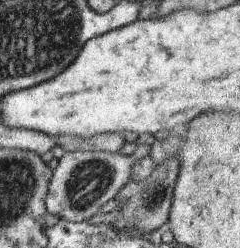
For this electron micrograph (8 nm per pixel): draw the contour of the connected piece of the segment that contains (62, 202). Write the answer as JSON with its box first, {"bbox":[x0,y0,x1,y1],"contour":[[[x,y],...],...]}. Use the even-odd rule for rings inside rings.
{"bbox":[45,151,138,222],"contour":[[[65,151],[48,181],[45,211],[58,220],[87,222],[101,205],[111,200],[117,190],[131,179],[130,169],[137,160],[138,156],[133,153],[122,156],[107,152]]]}

